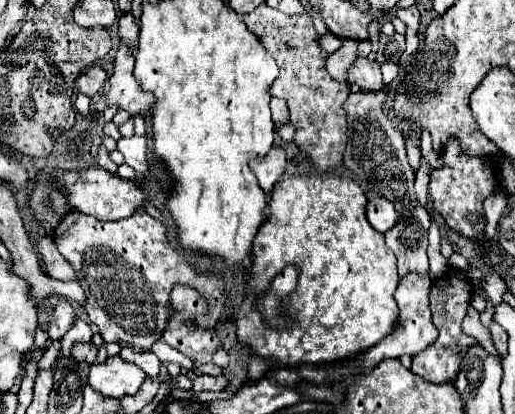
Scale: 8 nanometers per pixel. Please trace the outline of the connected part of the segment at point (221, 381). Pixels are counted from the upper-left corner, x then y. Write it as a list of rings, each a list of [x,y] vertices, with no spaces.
[[[198,375],[192,381],[192,389],[194,391],[224,391],[228,385],[228,377],[226,375]]]

